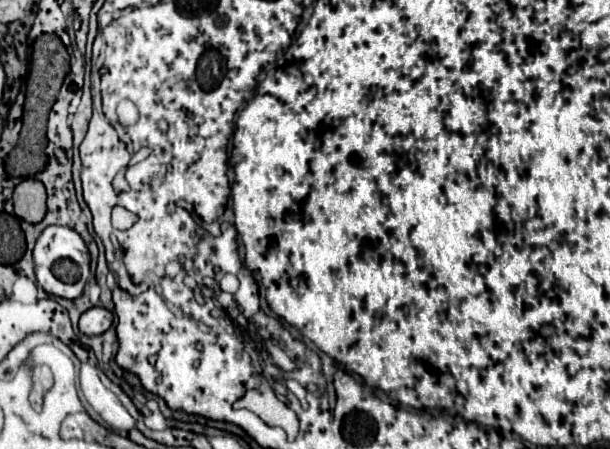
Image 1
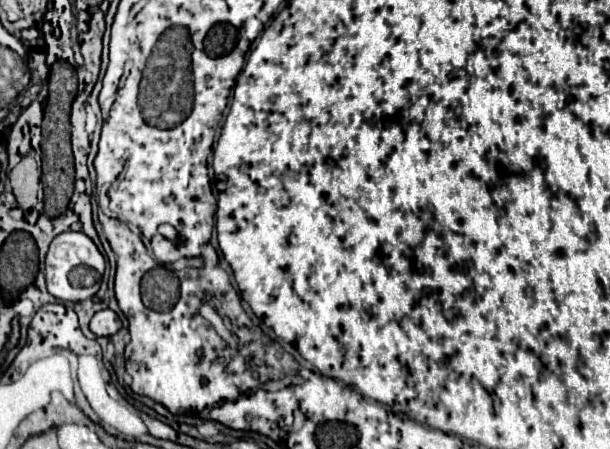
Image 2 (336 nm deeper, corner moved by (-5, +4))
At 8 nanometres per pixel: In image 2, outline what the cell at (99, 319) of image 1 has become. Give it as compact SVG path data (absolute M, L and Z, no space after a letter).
M103 309L103 311L97 311L89 323L89 329L97 335L97 337L109 337L109 335L115 335L119 329L121 329L121 321L117 319L115 311L111 309Z

